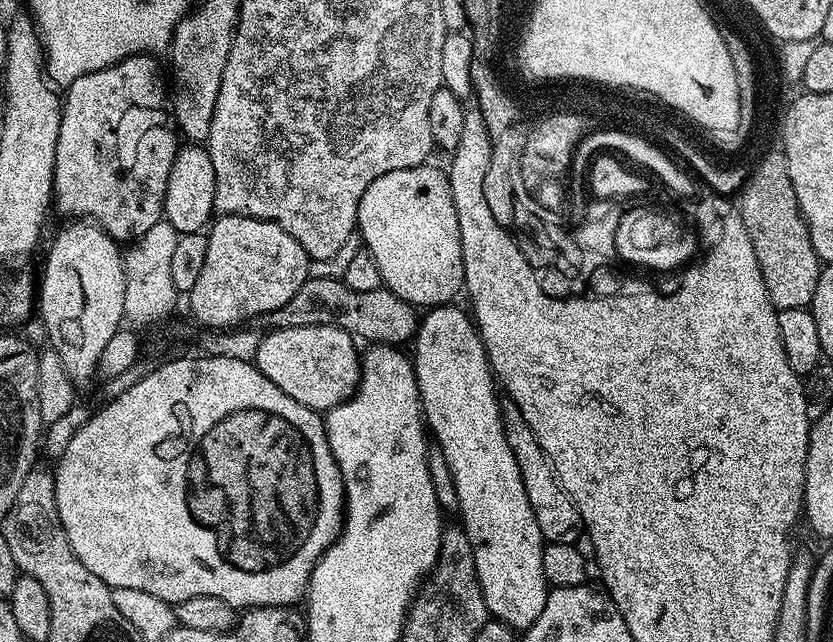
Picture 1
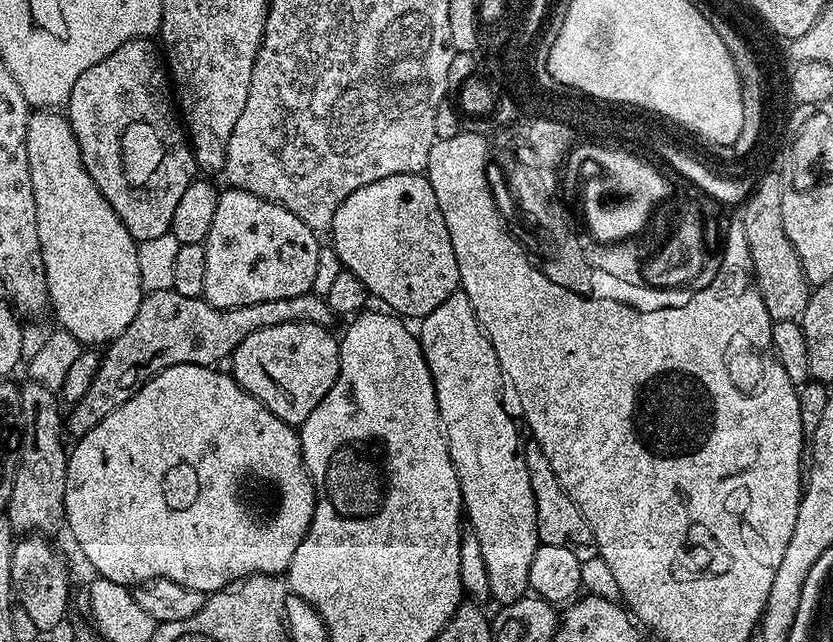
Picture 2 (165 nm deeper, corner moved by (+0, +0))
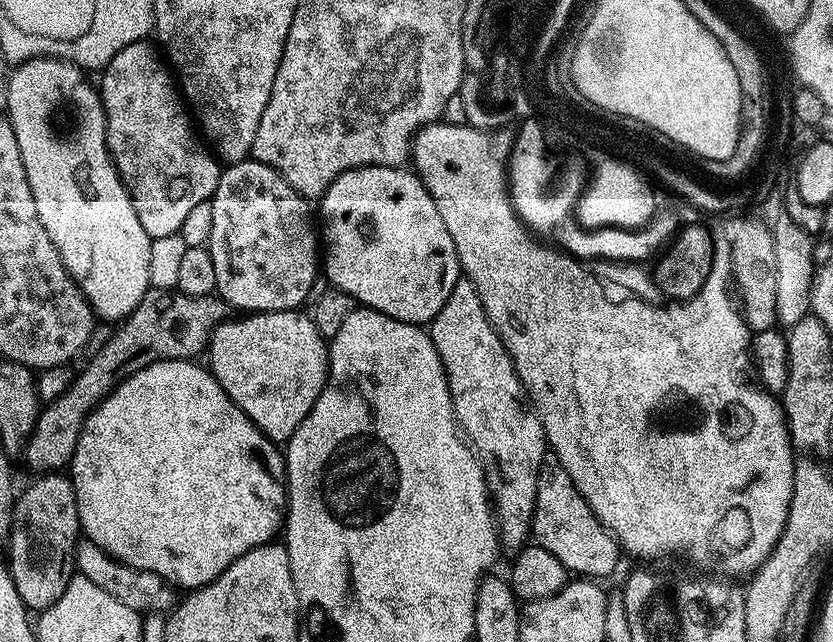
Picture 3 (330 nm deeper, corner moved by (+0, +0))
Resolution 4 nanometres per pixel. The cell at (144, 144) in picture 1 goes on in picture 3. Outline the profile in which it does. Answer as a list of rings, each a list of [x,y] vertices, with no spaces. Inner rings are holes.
[[[143,39],[118,50],[118,54],[114,54],[114,58],[102,70],[101,76],[104,77],[98,80],[98,90],[108,116],[108,144],[113,161],[130,189],[142,226],[148,236],[157,240],[177,235],[188,215],[200,204],[211,201],[220,181],[222,164],[198,135],[186,101],[174,83],[173,73],[162,59],[157,45],[148,43],[147,39]]]

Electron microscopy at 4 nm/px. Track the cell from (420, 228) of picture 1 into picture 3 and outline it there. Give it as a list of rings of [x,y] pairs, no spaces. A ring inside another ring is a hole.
[[[404,166],[352,168],[324,191],[319,204],[318,216],[324,219],[322,272],[328,275],[332,283],[329,285],[337,292],[350,294],[357,305],[378,310],[398,322],[431,325],[442,306],[446,306],[450,290],[454,290],[462,278],[462,269],[454,238],[450,238],[442,214],[438,214],[438,206],[434,206],[434,198],[430,198],[415,171]]]

